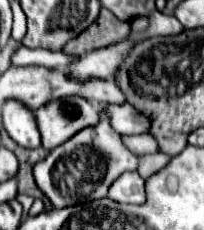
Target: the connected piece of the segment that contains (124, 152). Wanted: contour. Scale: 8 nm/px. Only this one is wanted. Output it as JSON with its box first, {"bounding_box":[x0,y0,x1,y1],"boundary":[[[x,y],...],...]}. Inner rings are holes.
{"bounding_box":[34,113,138,209],"boundary":[[[102,113],[100,125],[76,133],[72,139],[52,149],[46,159],[38,161],[34,165],[34,179],[38,189],[50,199],[52,207],[64,209],[68,205],[106,197],[112,181],[116,181],[124,171],[136,171],[136,167],[138,157],[122,145],[120,133],[110,127],[108,117]]]}

